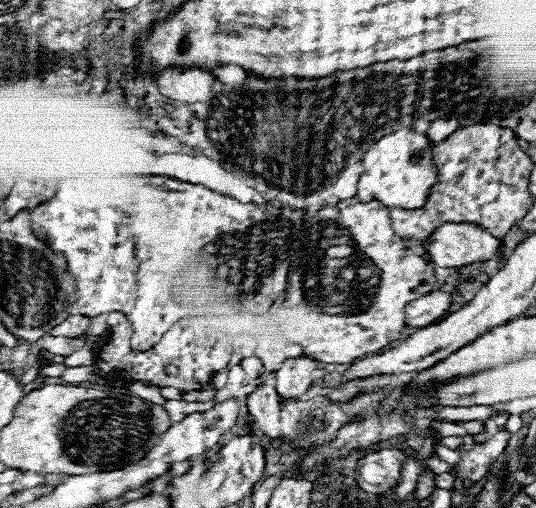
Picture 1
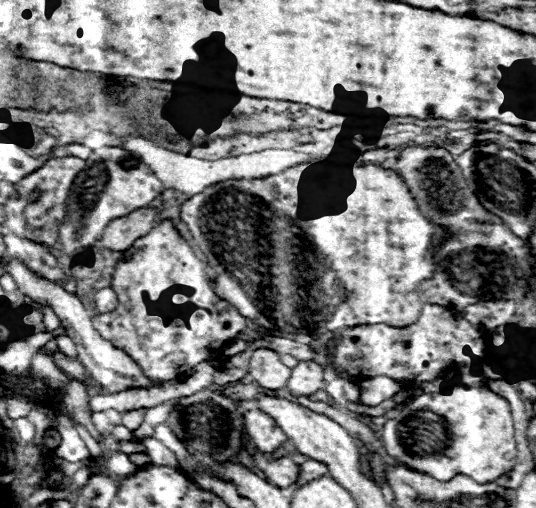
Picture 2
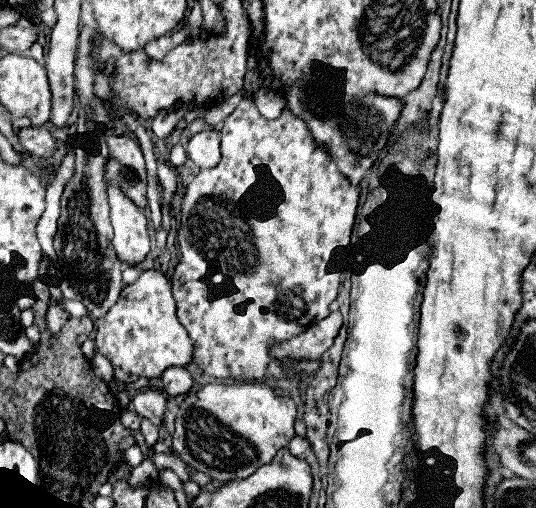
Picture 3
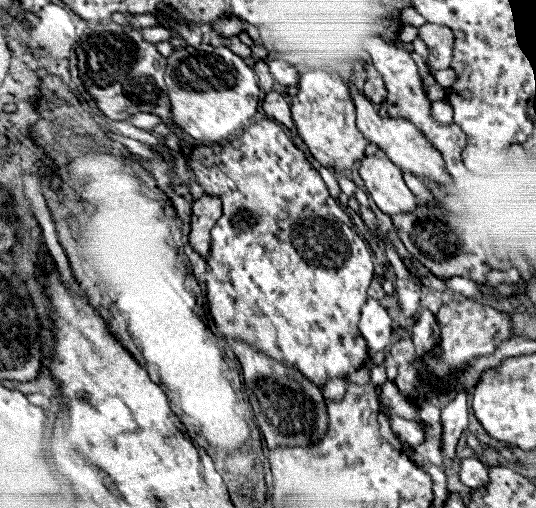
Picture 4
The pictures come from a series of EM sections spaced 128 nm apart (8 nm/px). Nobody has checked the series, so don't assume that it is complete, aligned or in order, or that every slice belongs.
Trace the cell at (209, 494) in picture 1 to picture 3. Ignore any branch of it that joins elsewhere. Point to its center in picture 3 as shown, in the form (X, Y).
(22, 89)

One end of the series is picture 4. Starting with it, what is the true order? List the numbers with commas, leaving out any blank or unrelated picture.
4, 3, 2, 1

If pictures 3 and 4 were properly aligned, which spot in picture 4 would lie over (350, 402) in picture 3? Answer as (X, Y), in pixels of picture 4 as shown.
(128, 168)

